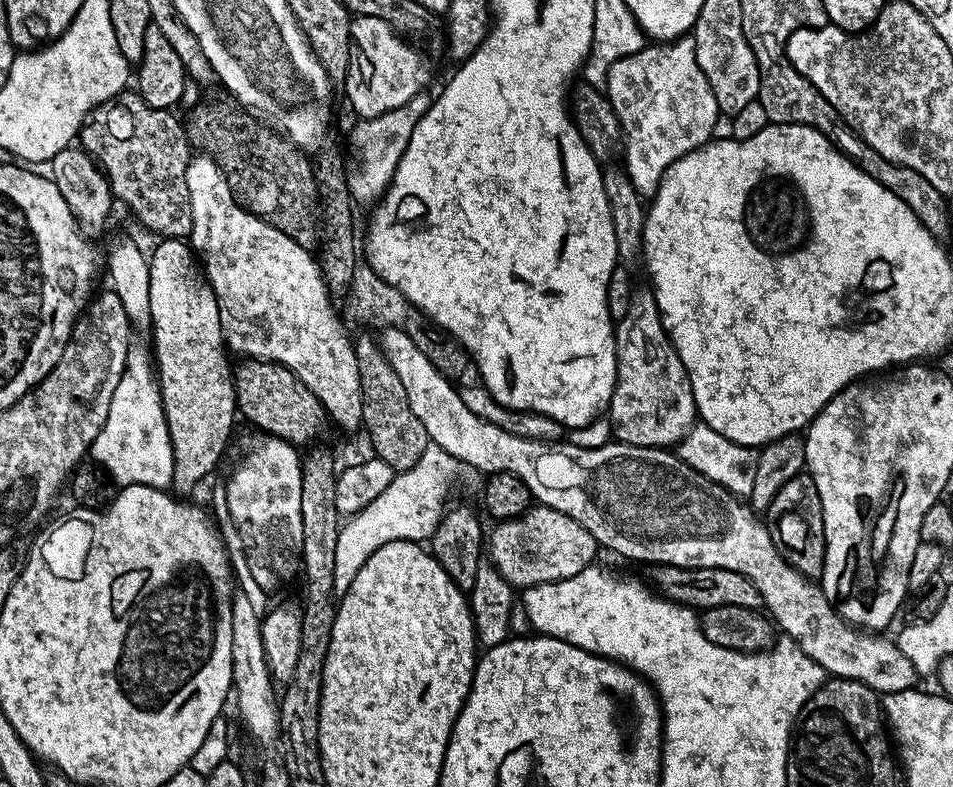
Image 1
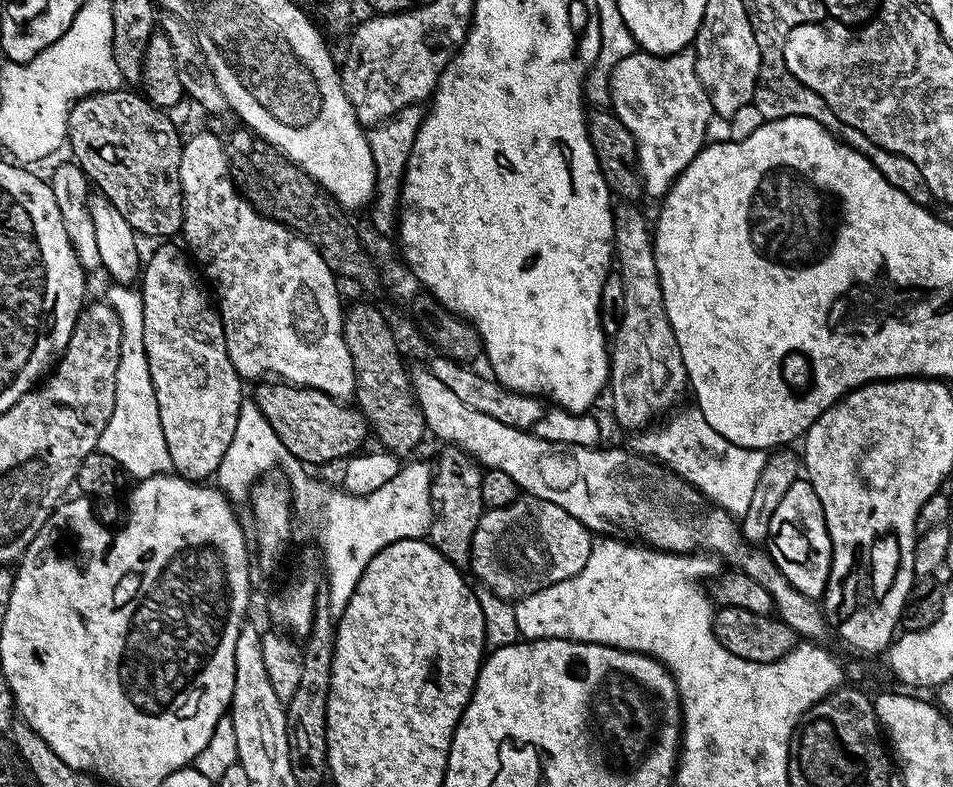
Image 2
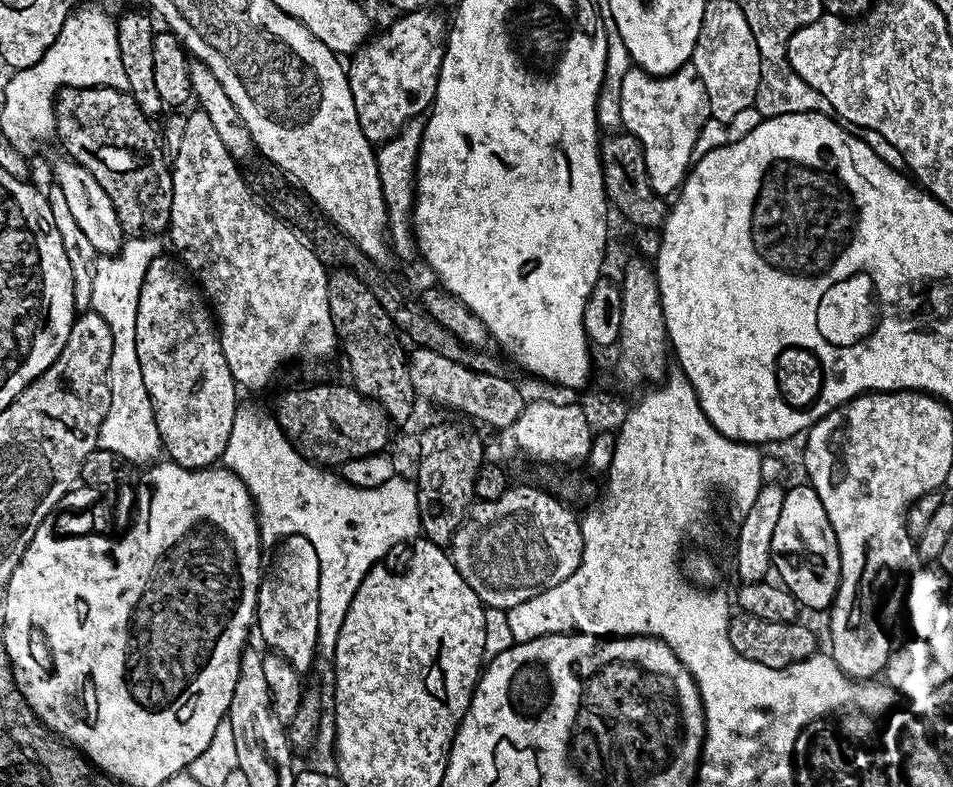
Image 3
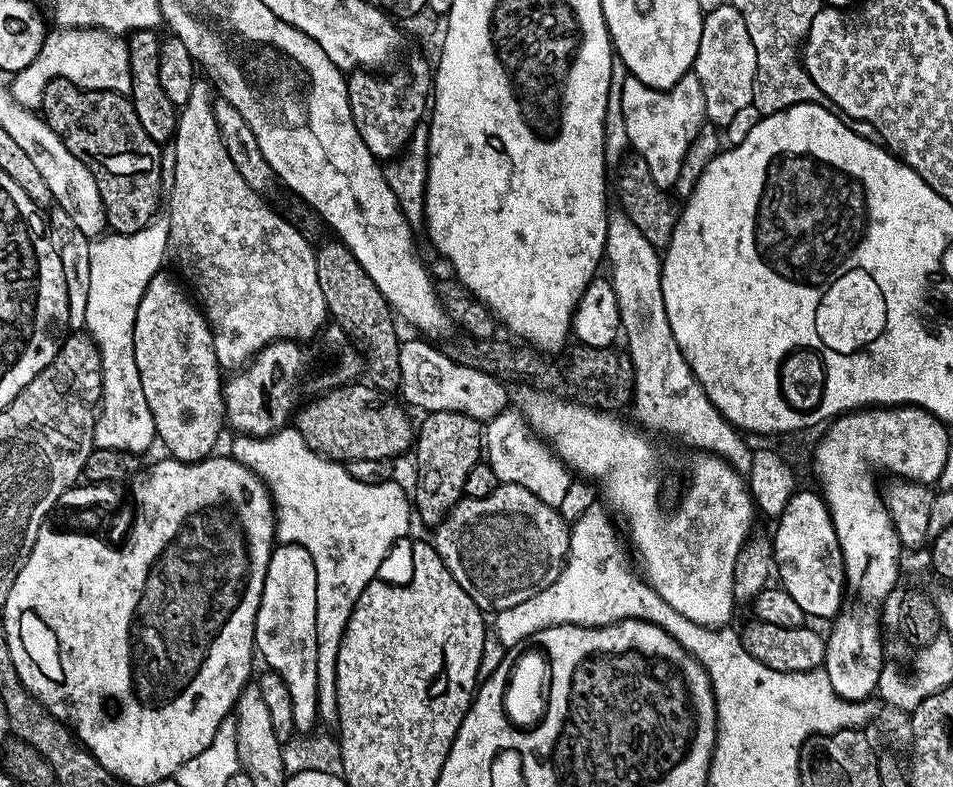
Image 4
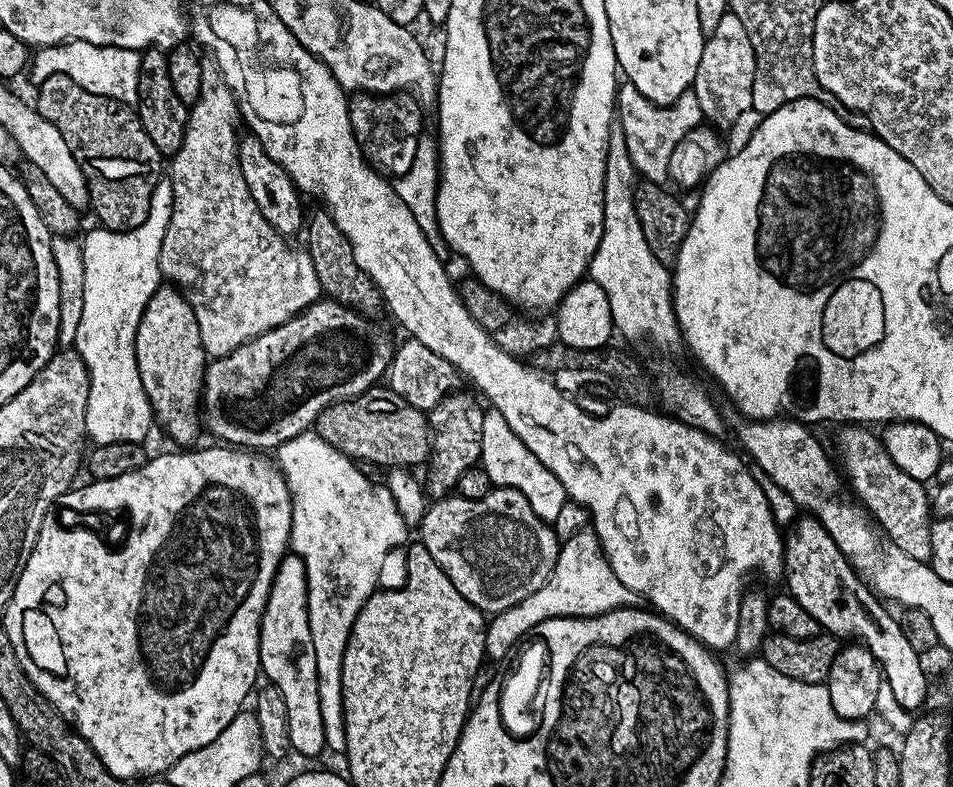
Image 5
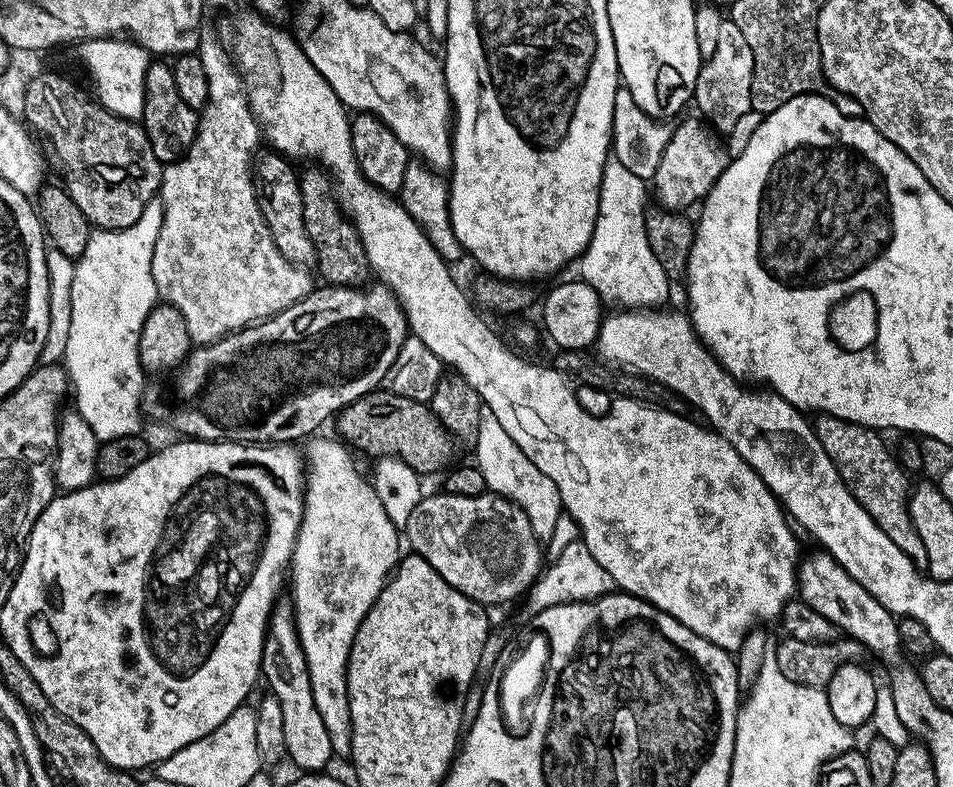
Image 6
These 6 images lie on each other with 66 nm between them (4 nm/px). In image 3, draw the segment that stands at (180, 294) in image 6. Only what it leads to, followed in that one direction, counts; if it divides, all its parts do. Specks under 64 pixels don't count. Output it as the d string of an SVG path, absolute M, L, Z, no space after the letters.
M192 110L189 114L189 122L186 123L185 133L182 137L182 144L179 147L178 158L171 169L173 178L173 208L170 225L170 235L172 234L172 244L176 247L175 255L182 261L183 267L189 273L200 272L199 287L214 313L215 323L218 325L219 338L221 342L221 352L226 356L226 363L233 374L237 385L244 388L264 388L268 384L268 379L276 372L279 364L284 364L287 360L324 360L338 348L334 322L330 318L330 298L328 297L328 274L329 269L321 262L319 256L304 243L299 232L295 228L289 228L283 220L277 220L271 211L263 203L260 204L252 197L252 192L248 189L248 184L244 181L244 176L240 173L241 165L230 154L226 154L226 146L222 146L222 141L218 139L218 134L214 130L210 118L199 110Z

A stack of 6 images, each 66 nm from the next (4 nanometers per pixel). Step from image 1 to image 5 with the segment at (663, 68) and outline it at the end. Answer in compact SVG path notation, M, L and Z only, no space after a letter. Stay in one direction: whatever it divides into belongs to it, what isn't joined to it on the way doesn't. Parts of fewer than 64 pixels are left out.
M627 82L619 85L615 111L618 113L618 123L622 126L622 134L625 135L626 150L637 173L643 179L659 185L669 179L670 156L678 142L695 128L701 127L704 120L695 91L683 92L674 103L662 105L650 102L633 84Z

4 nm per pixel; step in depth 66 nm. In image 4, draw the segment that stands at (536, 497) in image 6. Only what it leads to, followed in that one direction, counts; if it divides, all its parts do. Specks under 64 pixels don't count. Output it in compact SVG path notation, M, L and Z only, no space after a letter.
M510 408L505 409L502 415L496 415L487 423L484 451L486 462L501 483L523 486L536 497L540 497L542 502L558 508L574 479L571 469L529 428L521 413L512 411Z

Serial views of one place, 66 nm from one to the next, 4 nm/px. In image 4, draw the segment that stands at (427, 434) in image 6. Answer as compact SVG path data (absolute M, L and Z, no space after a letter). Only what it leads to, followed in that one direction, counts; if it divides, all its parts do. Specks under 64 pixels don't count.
M353 382L309 399L297 411L294 426L315 452L329 460L347 462L354 459L380 459L392 462L396 460L395 456L402 455L407 448L409 451L414 444L414 420L412 424L407 411L409 409L393 393L383 392L381 388L374 388L368 382Z

